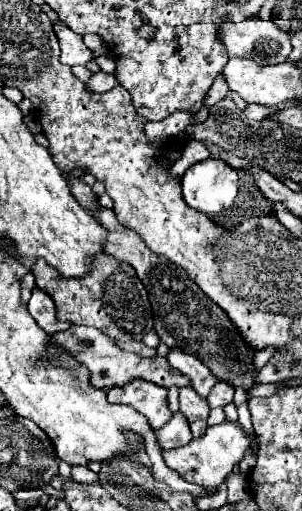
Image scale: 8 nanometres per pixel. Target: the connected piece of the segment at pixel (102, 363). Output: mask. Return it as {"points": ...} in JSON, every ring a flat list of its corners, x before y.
{"points":[[72,325,70,329,52,335,52,343,56,343,60,349,64,349,72,357,76,357,76,361,80,361,90,371,90,381,98,389,114,387,114,385,126,385,128,381,134,381,134,379,152,381,152,383,162,385,166,389,172,385,176,385,176,387,188,387,190,385,188,377,184,377,178,369,172,369,164,357,144,359,144,357,138,357,136,353,128,353,128,351,120,349,110,337,106,337,102,331,98,331,94,327,74,327]]}

